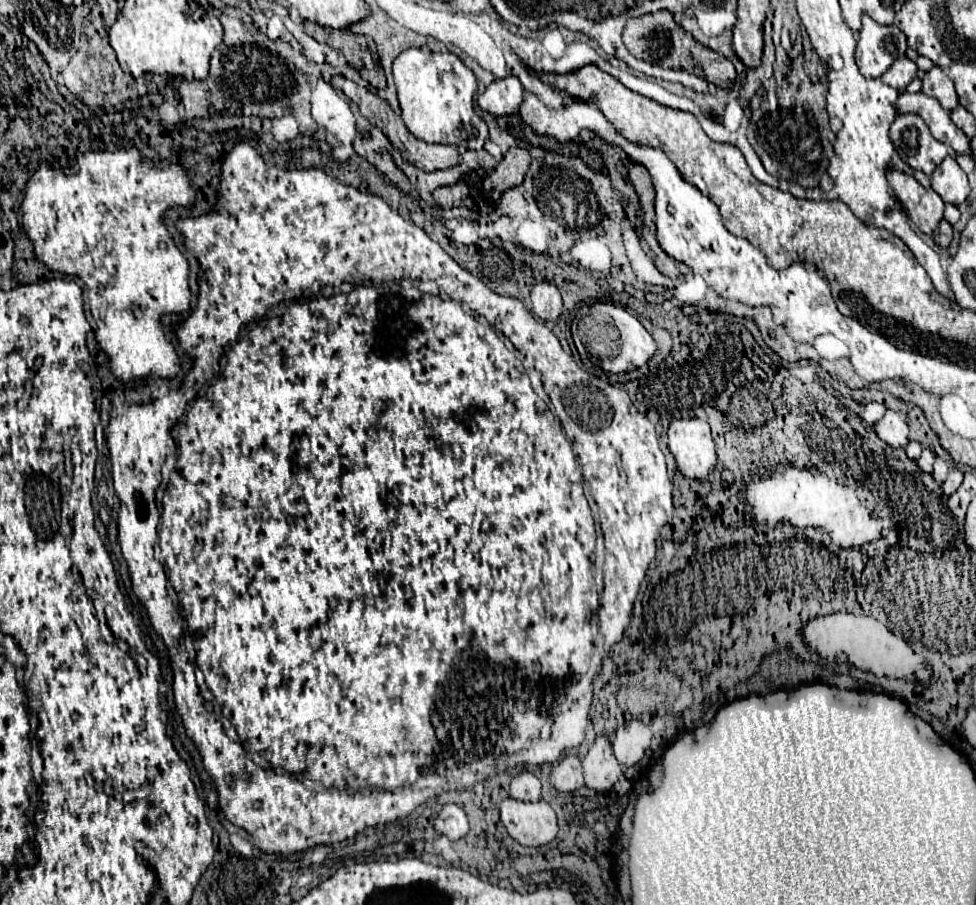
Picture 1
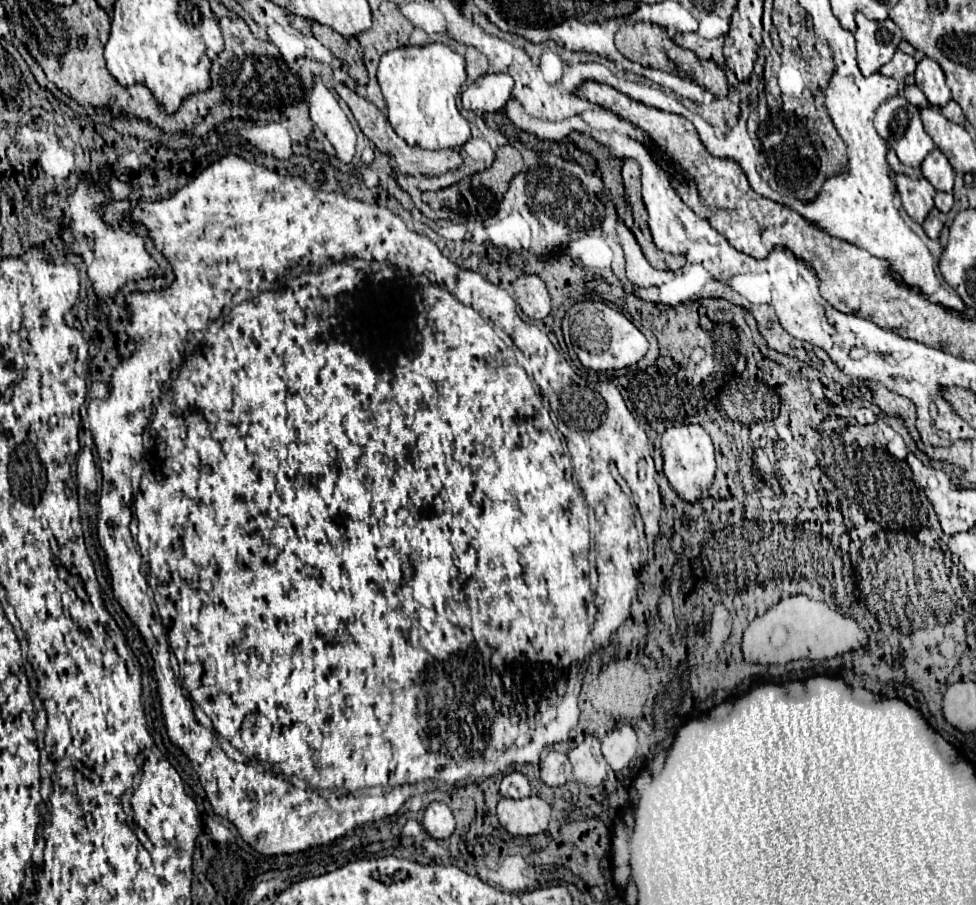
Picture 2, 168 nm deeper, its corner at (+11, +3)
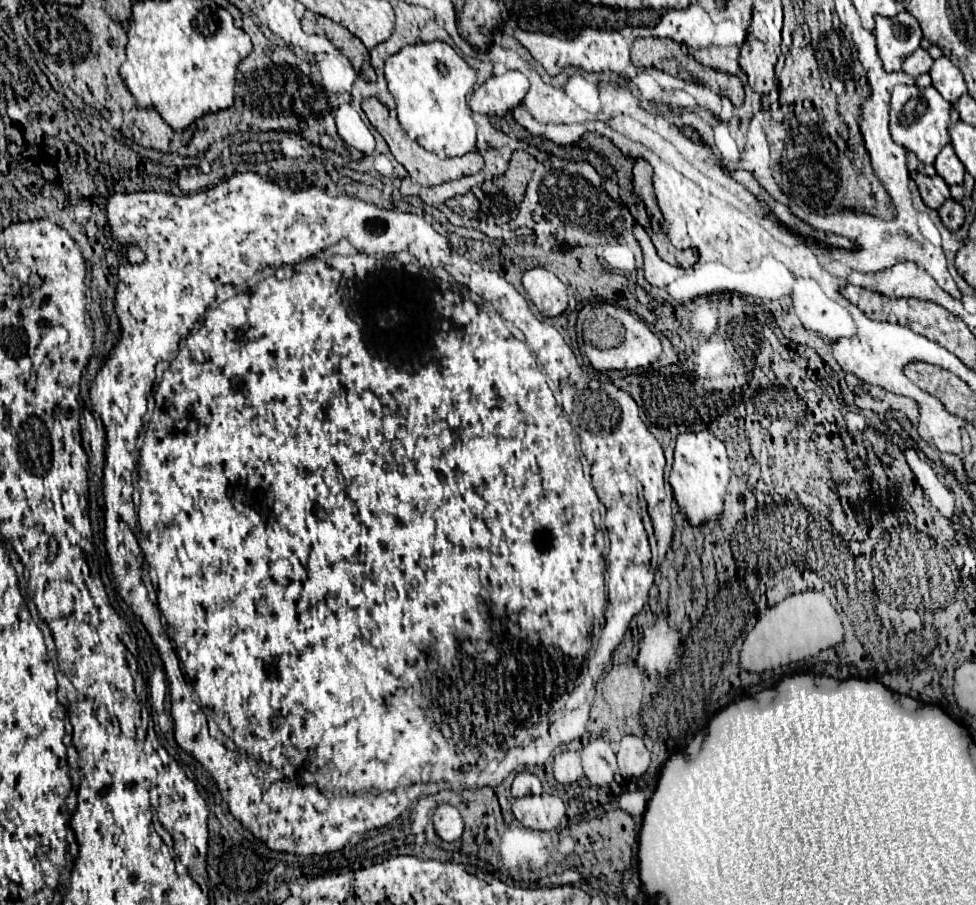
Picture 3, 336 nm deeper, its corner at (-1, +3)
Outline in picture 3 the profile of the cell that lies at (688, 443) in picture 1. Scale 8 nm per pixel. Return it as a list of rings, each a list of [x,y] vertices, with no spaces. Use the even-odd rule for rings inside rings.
[[[690,432],[680,434],[674,446],[674,464],[670,470],[670,486],[678,506],[684,510],[690,526],[702,526],[704,522],[712,522],[722,514],[724,492],[728,480],[732,476],[726,446],[712,436],[710,432]]]

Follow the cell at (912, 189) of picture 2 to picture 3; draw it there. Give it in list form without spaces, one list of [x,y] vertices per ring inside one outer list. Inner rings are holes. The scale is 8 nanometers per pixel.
[[[918,174],[916,176],[916,184],[918,184],[918,190],[920,190],[920,196],[922,200],[926,202],[926,206],[930,208],[940,208],[944,200],[950,198],[950,190],[948,190],[948,184],[944,182],[942,176],[926,176],[926,174]]]

